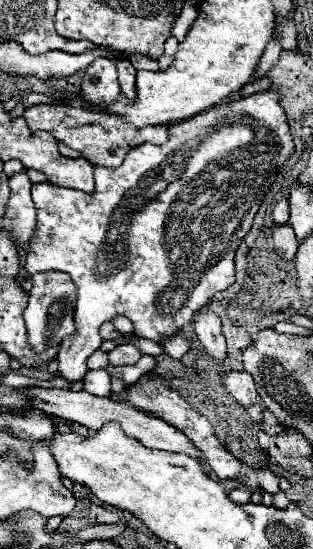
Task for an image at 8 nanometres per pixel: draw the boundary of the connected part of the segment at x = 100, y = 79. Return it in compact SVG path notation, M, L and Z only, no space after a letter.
M96 58L96 62L86 68L80 90L84 102L92 106L112 106L120 96L116 64L108 58Z

